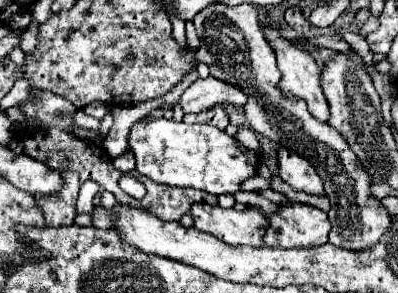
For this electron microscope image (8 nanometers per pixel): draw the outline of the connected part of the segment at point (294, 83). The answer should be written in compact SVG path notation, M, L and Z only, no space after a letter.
M262 25L262 29L266 31L266 39L270 43L270 47L274 49L276 53L276 59L278 59L278 69L282 71L282 81L280 81L280 89L286 97L300 97L308 103L308 111L318 119L318 121L328 121L330 119L330 109L328 109L328 101L324 97L324 91L320 87L320 67L316 65L314 57L302 47L302 45L296 45L292 41L288 41L286 37L280 35L278 27L274 25Z

